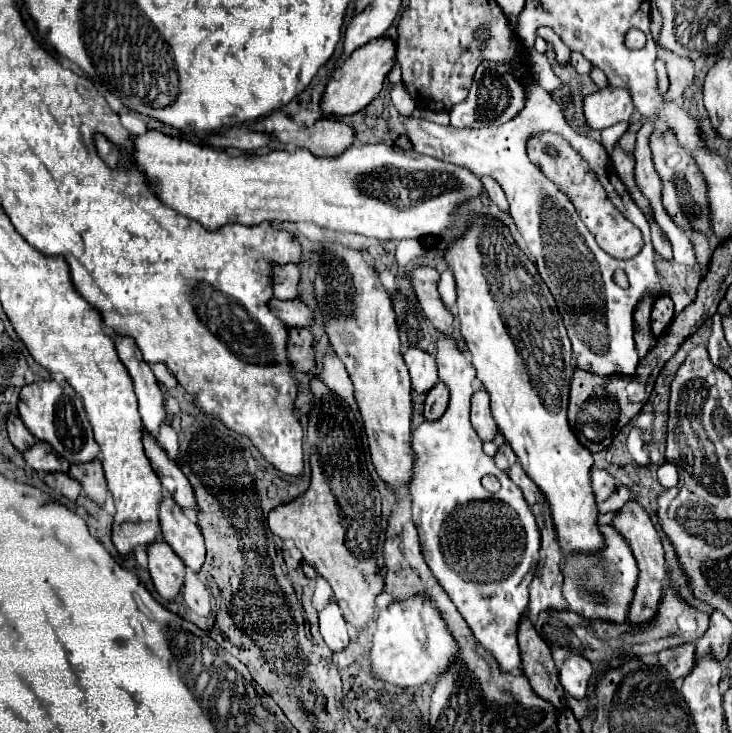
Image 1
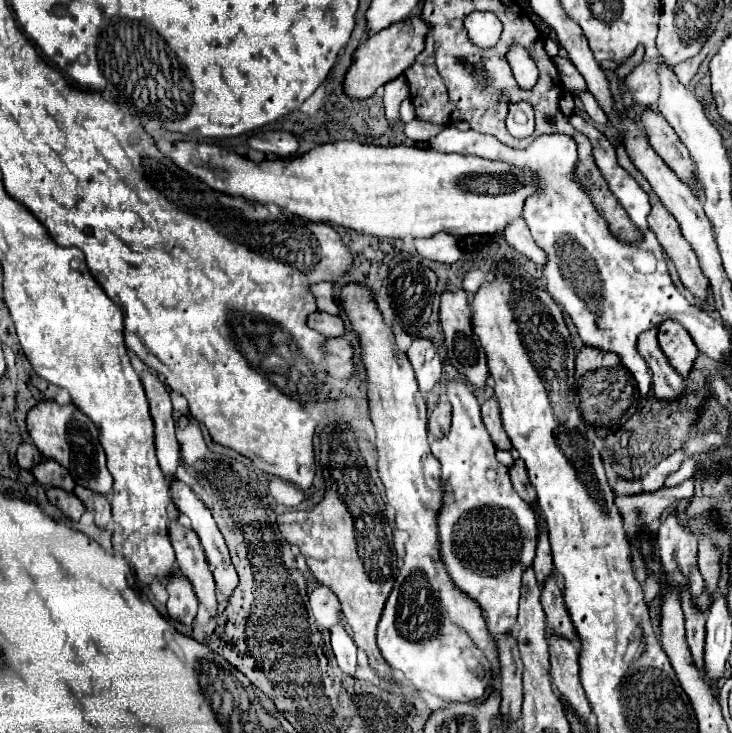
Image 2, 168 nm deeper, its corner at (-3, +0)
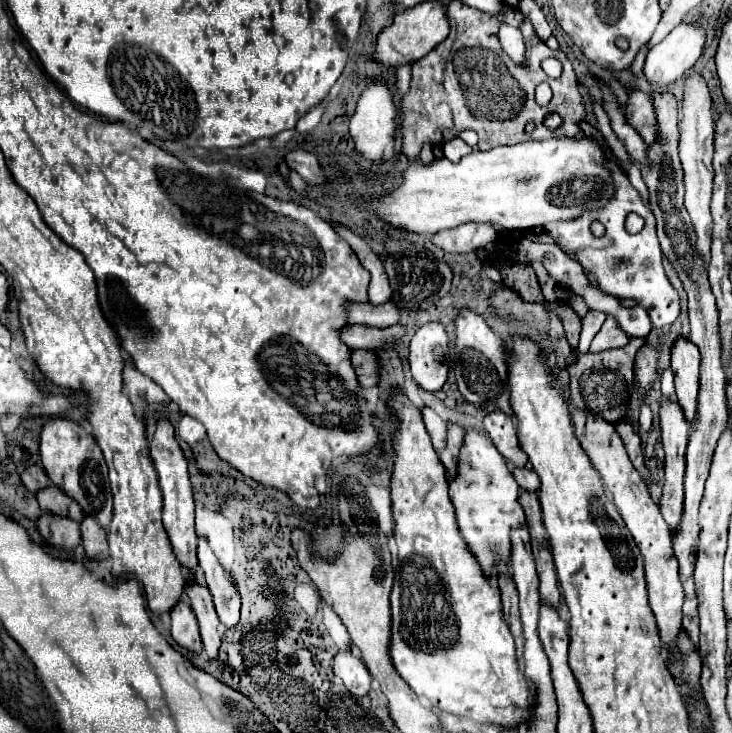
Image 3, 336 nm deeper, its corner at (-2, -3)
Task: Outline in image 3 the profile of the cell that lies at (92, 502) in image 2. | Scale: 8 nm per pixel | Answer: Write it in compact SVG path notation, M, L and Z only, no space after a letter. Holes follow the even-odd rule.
M93 517L81 521L81 539L87 559L107 559L107 533L97 525Z

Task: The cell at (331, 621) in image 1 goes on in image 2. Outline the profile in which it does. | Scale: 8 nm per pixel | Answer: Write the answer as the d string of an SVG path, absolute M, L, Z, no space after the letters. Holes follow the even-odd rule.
M340 624L330 626L330 636L332 636L332 650L338 660L338 666L346 674L352 676L356 670L356 644L354 644L354 640L346 632L346 628Z

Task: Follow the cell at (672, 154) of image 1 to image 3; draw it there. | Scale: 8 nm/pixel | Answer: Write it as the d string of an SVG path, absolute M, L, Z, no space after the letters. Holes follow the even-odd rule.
M639 89L629 91L629 99L625 105L625 117L627 117L627 123L643 137L643 141L647 145L651 145L655 141L657 119L655 119L651 97L647 93L643 93Z

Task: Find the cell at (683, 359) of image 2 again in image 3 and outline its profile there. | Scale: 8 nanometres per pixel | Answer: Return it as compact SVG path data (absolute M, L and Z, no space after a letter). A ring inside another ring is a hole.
M677 339L671 351L671 369L675 375L677 401L683 407L685 419L697 419L697 393L699 393L699 349L689 339Z

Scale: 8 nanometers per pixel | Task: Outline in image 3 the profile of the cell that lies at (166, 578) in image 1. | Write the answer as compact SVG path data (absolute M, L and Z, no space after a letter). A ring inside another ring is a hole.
M177 603L171 611L171 637L185 649L193 653L201 653L201 637L199 637L199 625L195 619L195 613L189 605Z

